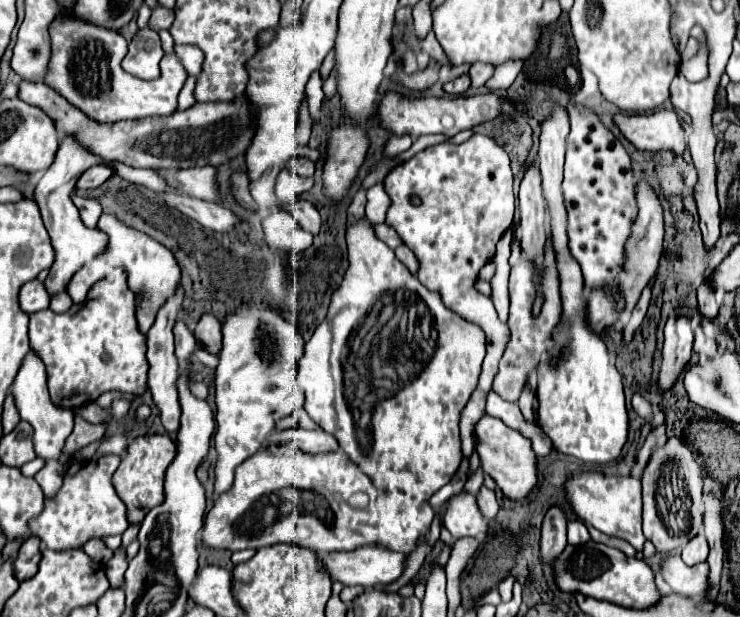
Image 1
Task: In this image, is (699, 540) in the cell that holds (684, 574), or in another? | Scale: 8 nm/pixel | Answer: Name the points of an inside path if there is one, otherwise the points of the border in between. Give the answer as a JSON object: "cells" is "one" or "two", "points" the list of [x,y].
{"cells":"two","points":[[680,553],[682,561],[684,561],[686,565],[692,566],[697,565],[698,563],[706,562]]}

